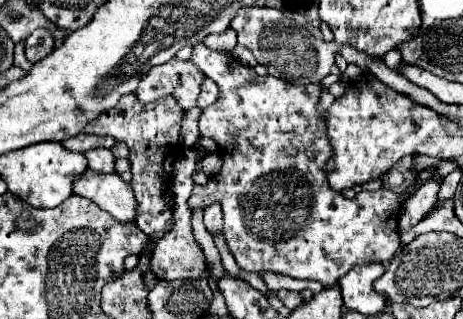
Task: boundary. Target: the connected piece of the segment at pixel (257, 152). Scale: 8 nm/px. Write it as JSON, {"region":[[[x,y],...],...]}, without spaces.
{"region":[[[204,44],[194,46],[190,60],[220,88],[220,98],[202,110],[200,134],[218,142],[224,164],[216,176],[208,178],[206,186],[194,186],[188,206],[190,210],[204,210],[214,202],[222,204],[224,238],[242,270],[270,270],[332,286],[356,264],[386,264],[394,258],[400,248],[398,208],[404,204],[402,196],[396,196],[396,192],[388,188],[380,188],[376,192],[358,192],[348,200],[326,182],[324,164],[332,156],[332,148],[330,140],[326,140],[324,116],[316,112],[320,86],[294,86],[274,76],[258,76],[254,68],[244,66],[238,58],[214,52]]]}

